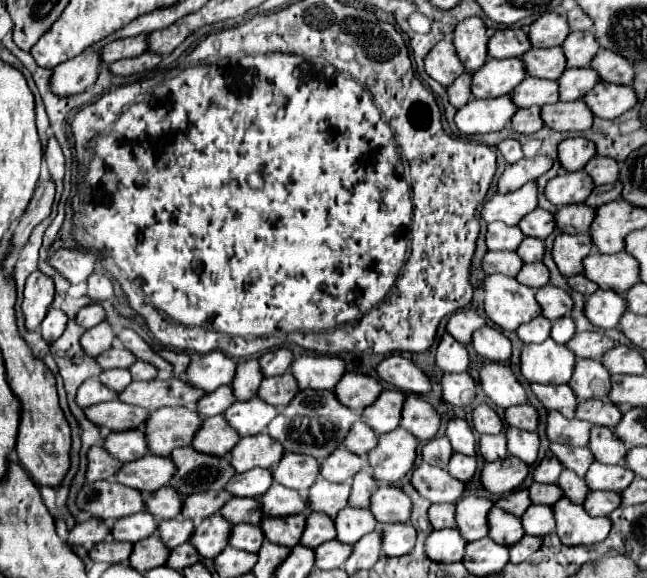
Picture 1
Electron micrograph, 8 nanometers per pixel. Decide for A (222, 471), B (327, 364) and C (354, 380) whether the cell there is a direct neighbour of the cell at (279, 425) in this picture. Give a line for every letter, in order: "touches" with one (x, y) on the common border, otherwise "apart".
A: apart
B: touches (315, 389)
C: touches (343, 403)

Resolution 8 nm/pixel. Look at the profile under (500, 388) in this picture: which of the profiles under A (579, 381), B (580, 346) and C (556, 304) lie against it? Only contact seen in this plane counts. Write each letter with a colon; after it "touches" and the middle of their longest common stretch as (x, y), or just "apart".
A: apart
B: apart
C: apart

